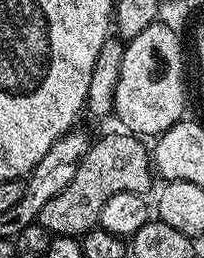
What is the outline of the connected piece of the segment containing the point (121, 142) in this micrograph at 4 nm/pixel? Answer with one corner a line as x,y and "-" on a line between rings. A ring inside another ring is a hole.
130,132
123,134
107,134
103,139
92,141
87,154
79,161
77,176
69,180
69,188
57,192
45,208
41,208
38,223
46,228
52,236
57,234
82,235
92,229
92,216
98,215
99,209
106,204
108,198
121,192
129,192
140,196
146,195
151,186
151,172
153,174
153,154
142,137
-
67,210
75,215
67,218

